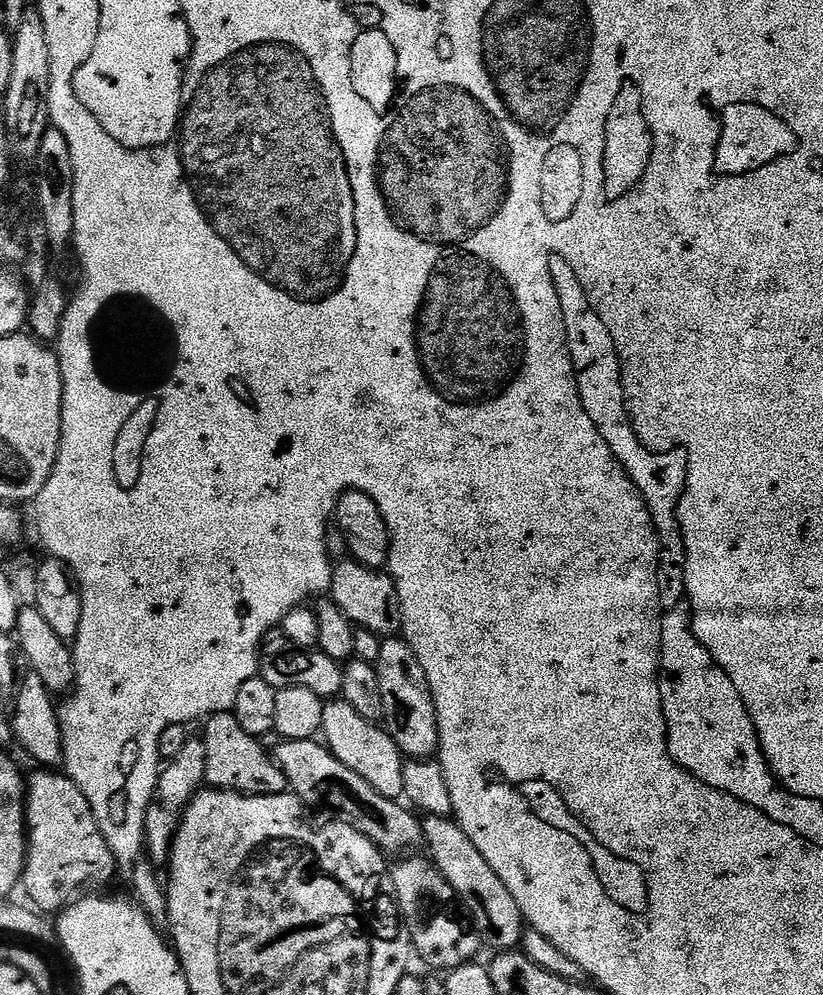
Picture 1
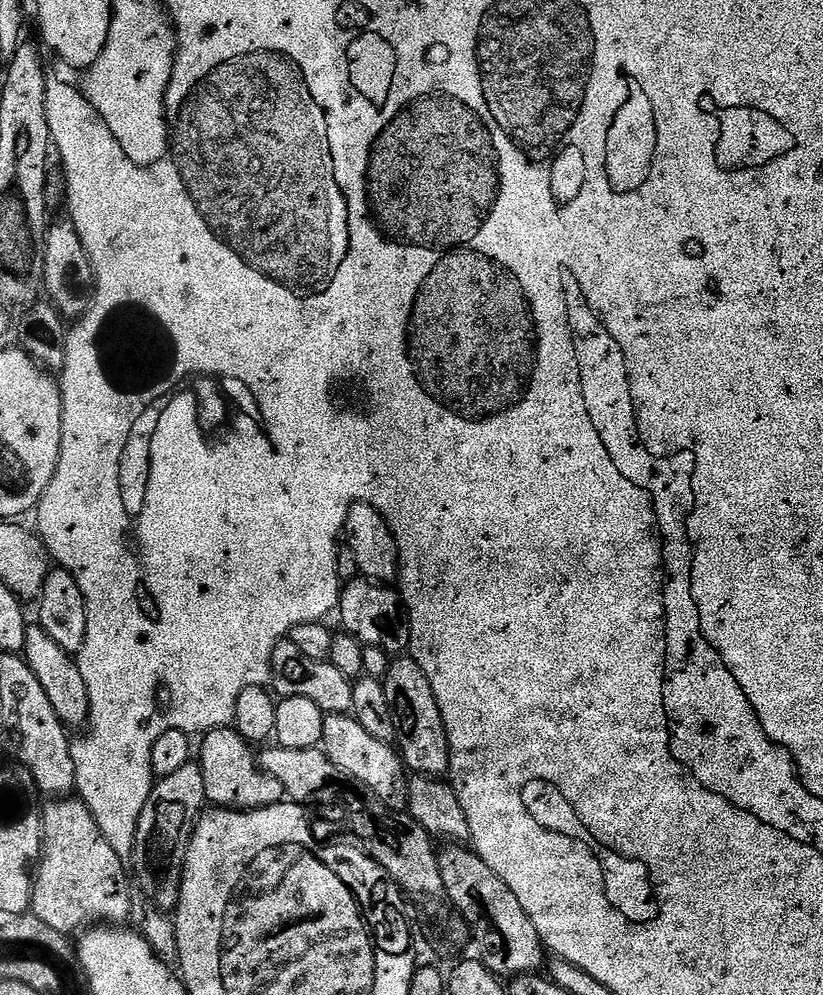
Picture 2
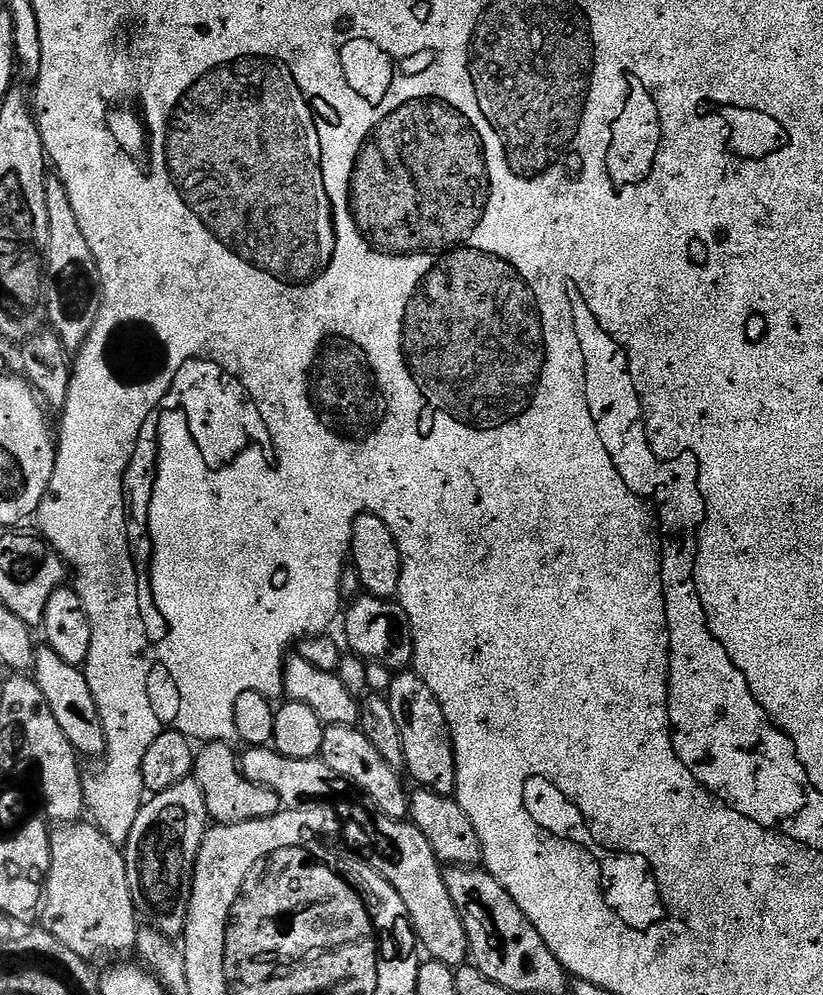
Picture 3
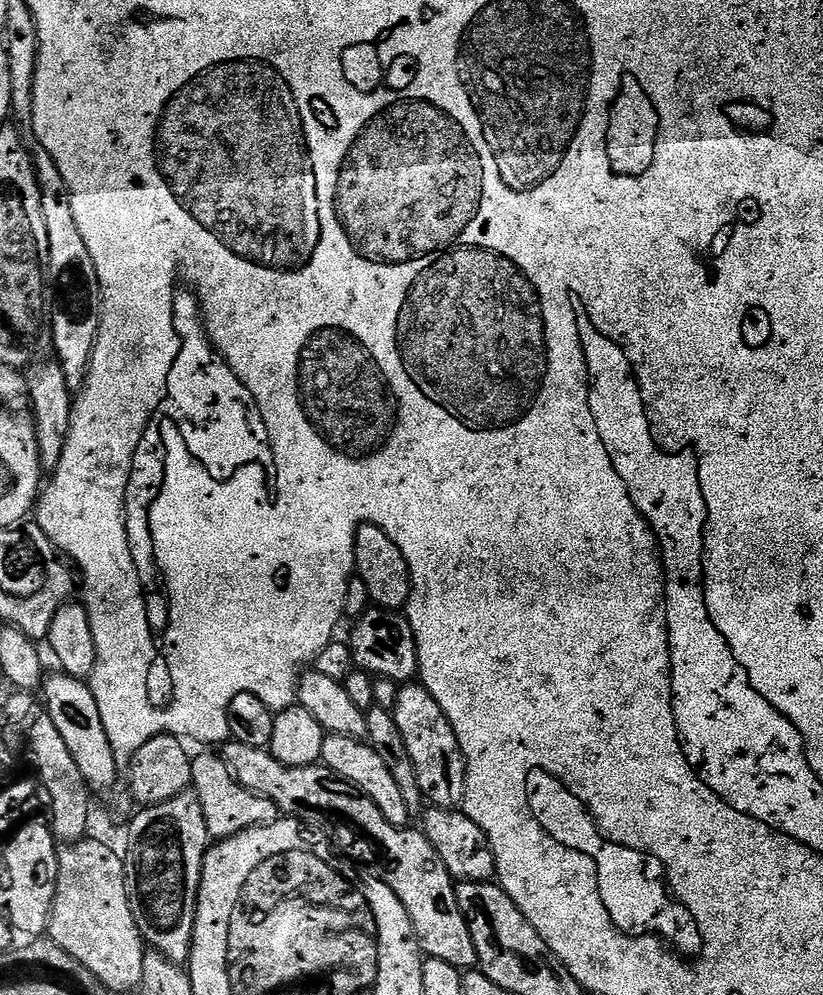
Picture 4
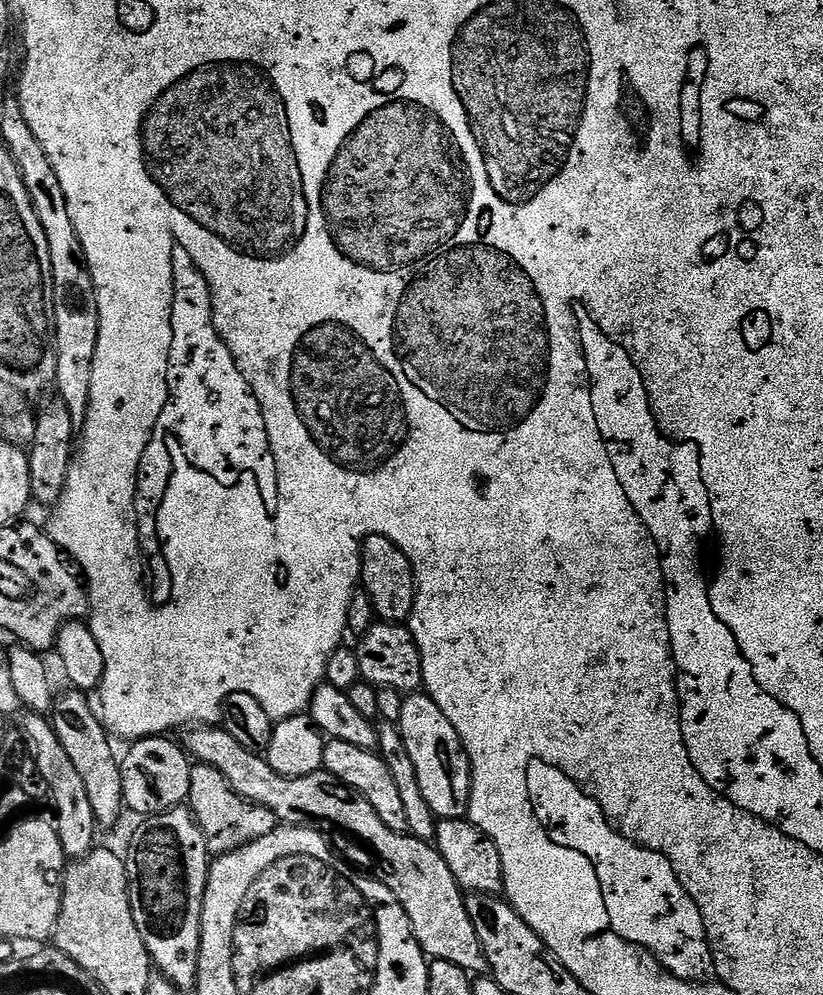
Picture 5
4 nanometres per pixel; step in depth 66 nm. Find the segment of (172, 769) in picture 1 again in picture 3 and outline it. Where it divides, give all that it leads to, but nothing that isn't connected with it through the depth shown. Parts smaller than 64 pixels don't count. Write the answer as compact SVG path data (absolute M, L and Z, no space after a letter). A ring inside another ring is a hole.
M187 778L170 786L170 790L162 790L145 799L138 810L138 818L134 818L130 838L122 845L126 882L130 882L136 915L164 936L183 937L194 866L209 827L202 786L198 786L194 778Z

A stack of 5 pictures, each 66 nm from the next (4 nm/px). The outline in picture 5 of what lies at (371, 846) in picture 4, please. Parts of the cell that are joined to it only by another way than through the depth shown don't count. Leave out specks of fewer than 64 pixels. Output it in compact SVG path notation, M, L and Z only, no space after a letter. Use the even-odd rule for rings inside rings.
M196 726L188 734L189 736L182 740L182 747L193 761L208 764L214 770L218 770L240 797L249 800L251 804L270 809L281 825L315 828L316 831L325 834L348 832L348 836L331 837L330 843L333 849L347 863L358 866L361 873L382 882L382 886L386 886L392 891L394 898L398 898L402 910L406 910L410 918L412 934L419 942L425 957L454 962L454 966L458 966L469 974L488 972L488 963L478 934L474 930L474 922L470 922L470 914L466 914L465 893L461 892L460 887L456 885L454 874L450 874L450 866L442 862L442 854L429 841L409 836L407 832L390 830L390 826L386 826L386 822L378 818L374 806L370 806L370 802L366 802L362 794L358 794L352 788L347 788L329 772L321 770L314 774L306 774L302 778L290 778L278 774L268 765L263 755L246 750L246 746L241 746L235 738L230 738L230 734L223 726Z

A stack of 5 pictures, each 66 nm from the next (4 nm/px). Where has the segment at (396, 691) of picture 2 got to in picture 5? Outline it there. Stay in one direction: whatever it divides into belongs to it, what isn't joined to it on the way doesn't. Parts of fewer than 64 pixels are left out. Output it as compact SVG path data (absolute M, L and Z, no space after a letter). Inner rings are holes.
M408 694L402 702L398 727L402 734L402 742L406 742L406 751L414 762L414 771L418 774L418 787L422 789L422 798L426 798L426 806L430 806L432 813L440 820L465 819L472 793L472 764L458 738L458 730L450 726L450 718L446 718L446 714L438 710L438 702L434 702L427 694Z

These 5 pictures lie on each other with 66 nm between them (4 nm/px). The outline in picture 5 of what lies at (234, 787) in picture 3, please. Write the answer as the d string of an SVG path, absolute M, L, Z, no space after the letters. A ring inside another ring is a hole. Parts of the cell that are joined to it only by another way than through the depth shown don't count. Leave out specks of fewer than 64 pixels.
M192 764L190 794L186 804L202 830L206 846L213 857L224 856L250 842L258 842L258 838L266 838L266 834L270 834L278 826L277 818L270 809L244 800L226 782L224 775L208 764Z

